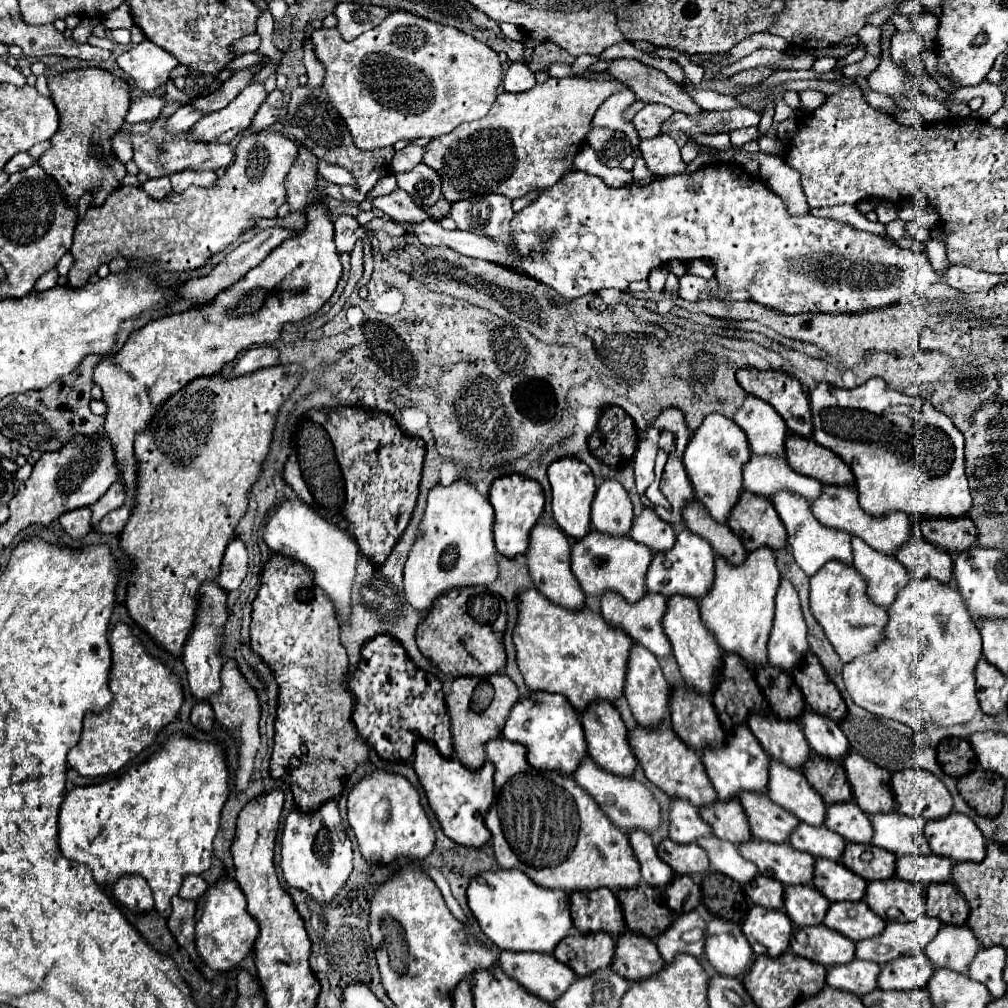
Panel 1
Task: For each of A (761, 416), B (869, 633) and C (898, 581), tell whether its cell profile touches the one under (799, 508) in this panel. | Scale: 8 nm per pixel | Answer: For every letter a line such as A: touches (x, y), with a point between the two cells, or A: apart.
A: apart
B: touches (830, 561)
C: touches (852, 550)

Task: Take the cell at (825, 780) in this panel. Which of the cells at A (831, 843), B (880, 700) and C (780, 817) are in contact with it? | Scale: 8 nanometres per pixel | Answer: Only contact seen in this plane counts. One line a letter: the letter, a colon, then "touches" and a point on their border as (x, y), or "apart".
A: apart
B: apart
C: apart

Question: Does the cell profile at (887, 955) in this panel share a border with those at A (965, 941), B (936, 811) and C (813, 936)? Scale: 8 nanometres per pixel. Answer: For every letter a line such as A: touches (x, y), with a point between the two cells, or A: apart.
A: touches (933, 938)
B: apart
C: touches (855, 951)

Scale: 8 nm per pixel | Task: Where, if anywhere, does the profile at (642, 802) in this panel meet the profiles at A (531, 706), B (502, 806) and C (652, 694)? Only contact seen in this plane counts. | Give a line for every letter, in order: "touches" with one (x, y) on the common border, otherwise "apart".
A: touches (579, 766)
B: touches (599, 807)
C: apart

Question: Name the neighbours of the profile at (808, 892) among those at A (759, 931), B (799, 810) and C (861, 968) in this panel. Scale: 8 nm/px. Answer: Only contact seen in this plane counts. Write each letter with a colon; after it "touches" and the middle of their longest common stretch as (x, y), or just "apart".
A: touches (789, 917)
B: apart
C: apart

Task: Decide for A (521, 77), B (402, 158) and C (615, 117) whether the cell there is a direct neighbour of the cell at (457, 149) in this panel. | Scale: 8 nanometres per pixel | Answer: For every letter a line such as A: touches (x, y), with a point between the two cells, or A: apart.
A: touches (522, 91)
B: touches (422, 155)
C: touches (602, 103)

